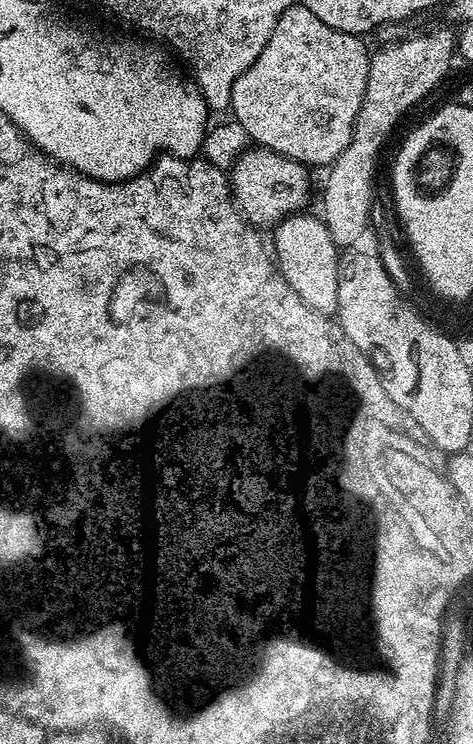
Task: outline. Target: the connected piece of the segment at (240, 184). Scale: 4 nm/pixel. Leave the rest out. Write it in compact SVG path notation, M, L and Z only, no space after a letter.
M256 146L251 150L253 152L245 156L243 153L230 168L232 198L244 219L253 226L275 226L288 216L303 213L304 203L308 200L309 169L303 164L287 160L277 152L271 152L269 148Z

